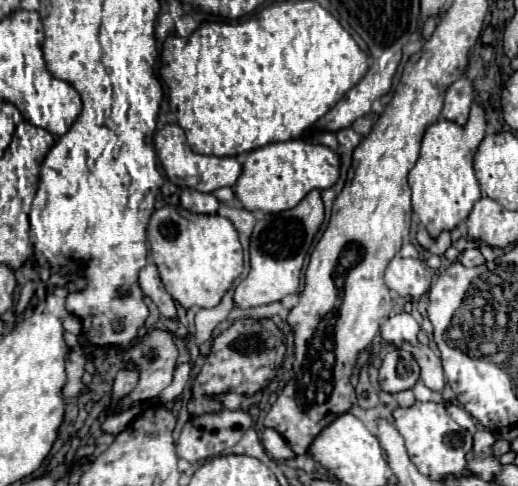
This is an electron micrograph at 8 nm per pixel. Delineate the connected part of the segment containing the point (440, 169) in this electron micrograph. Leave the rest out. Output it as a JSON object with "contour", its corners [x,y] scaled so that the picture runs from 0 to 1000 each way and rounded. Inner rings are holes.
{"contour":[[[913,208],[905,249],[898,257],[882,257],[863,245],[847,245],[851,253],[836,253],[824,261],[813,319],[805,340],[790,356],[790,385],[797,393],[797,434],[809,442],[813,459],[840,488],[851,475],[871,475],[894,455],[917,414],[929,405],[925,377],[913,352],[913,319],[925,294],[936,282],[940,245],[925,208]]]}

